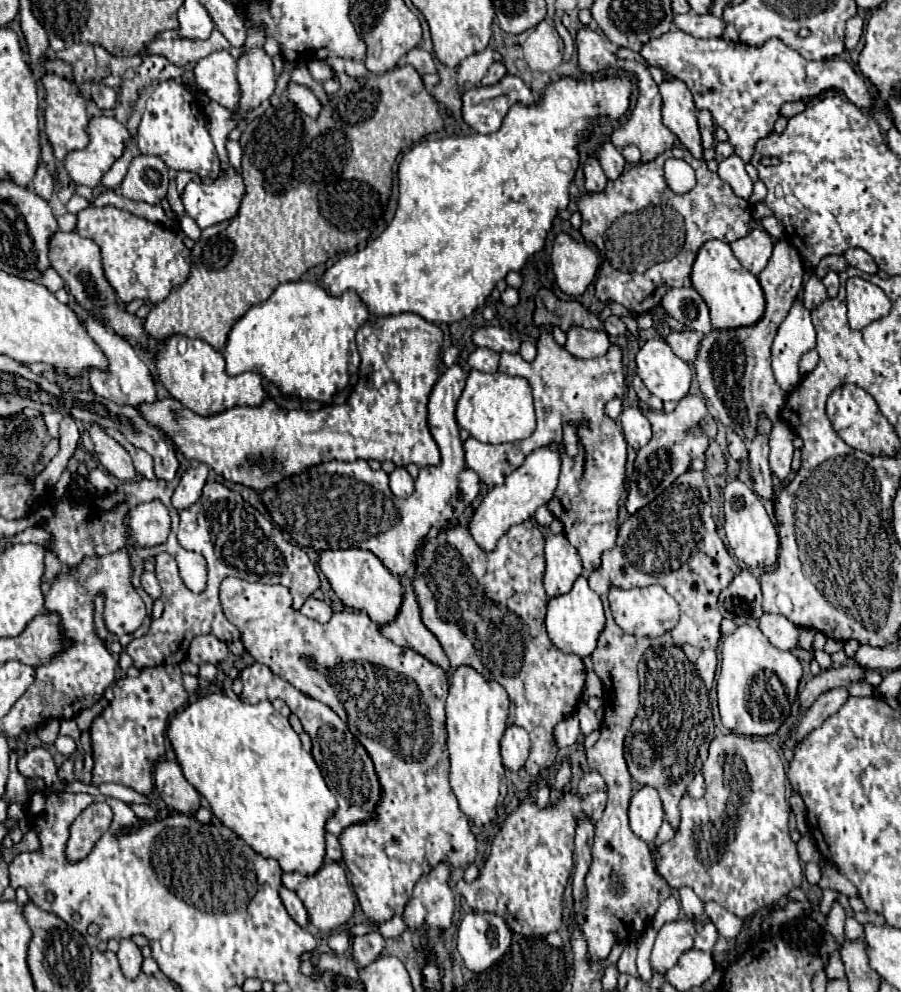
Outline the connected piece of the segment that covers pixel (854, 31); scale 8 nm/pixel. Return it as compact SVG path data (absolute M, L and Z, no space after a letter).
M852 17L848 23L846 23L846 49L852 51L856 47L856 43L860 41L862 37L862 27L864 27L864 21L862 17Z

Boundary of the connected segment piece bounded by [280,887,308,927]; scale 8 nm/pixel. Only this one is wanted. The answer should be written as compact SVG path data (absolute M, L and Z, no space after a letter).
M282 887L282 889L280 889L280 899L282 899L288 915L290 915L300 927L306 927L306 923L308 923L308 913L306 913L300 897L298 897L294 891Z

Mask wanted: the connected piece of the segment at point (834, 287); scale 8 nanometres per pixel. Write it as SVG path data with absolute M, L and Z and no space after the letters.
M830 271L830 273L828 273L824 279L822 279L822 283L826 285L826 289L828 289L828 295L830 295L830 297L838 295L838 287L840 287L840 281L838 281L838 273Z

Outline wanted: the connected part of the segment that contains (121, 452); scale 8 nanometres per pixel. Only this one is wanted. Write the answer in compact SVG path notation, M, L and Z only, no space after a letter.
M98 423L90 425L90 437L94 441L94 449L96 449L100 465L110 475L114 475L118 481L134 479L136 469L132 465L132 459L128 451L114 437L110 437Z

